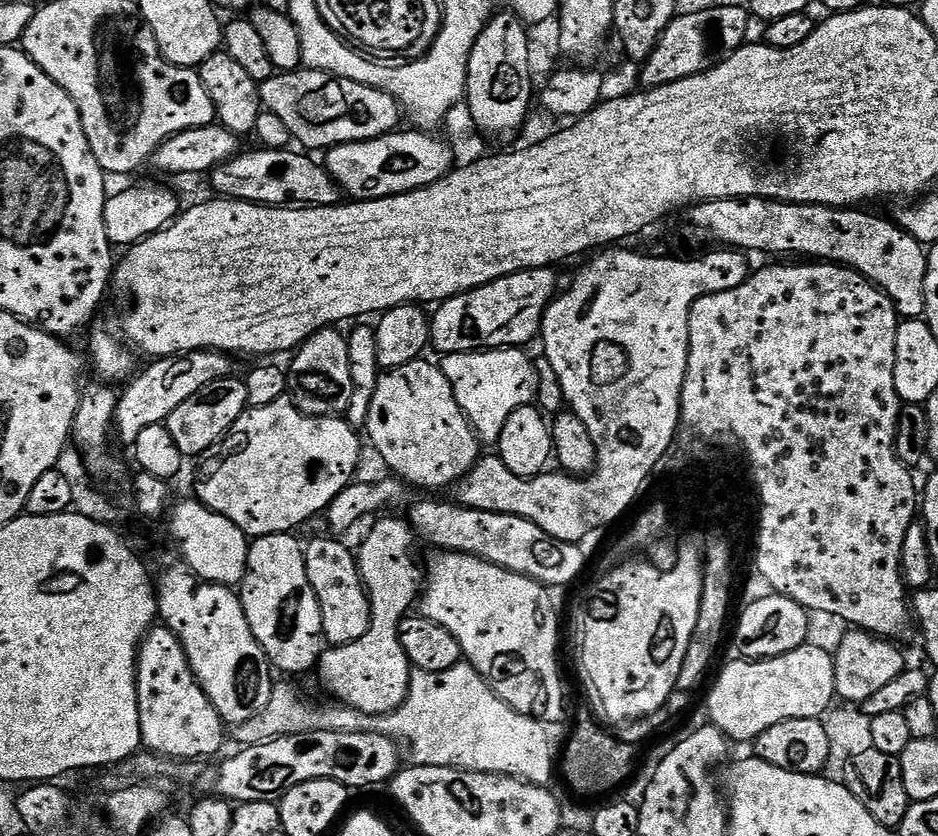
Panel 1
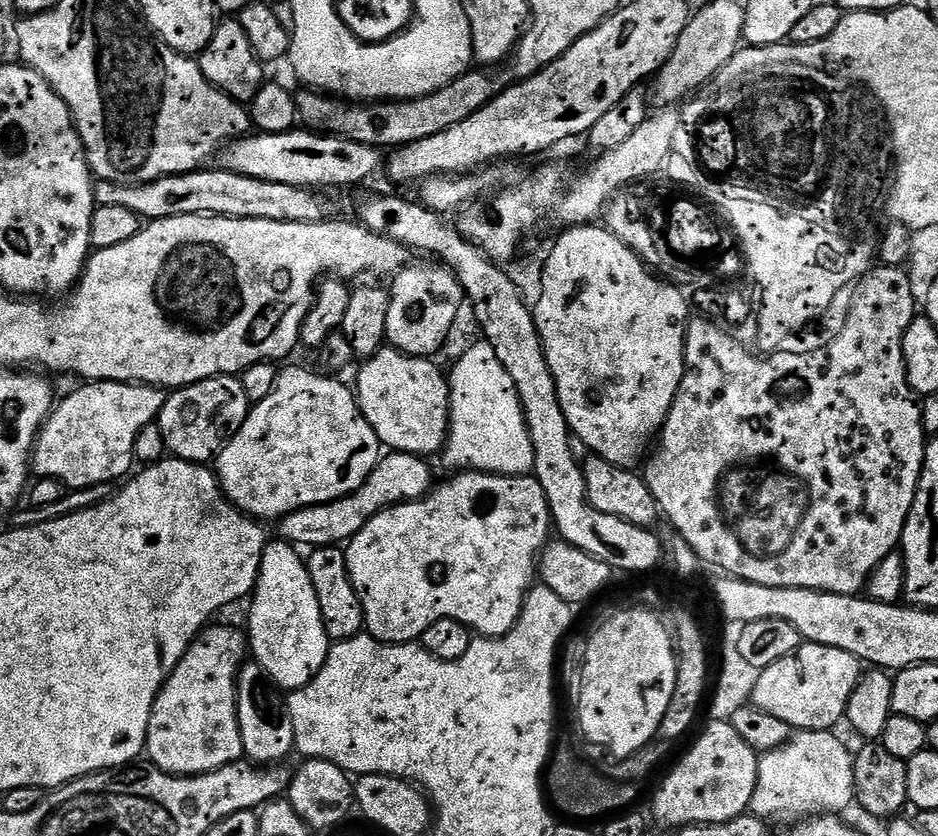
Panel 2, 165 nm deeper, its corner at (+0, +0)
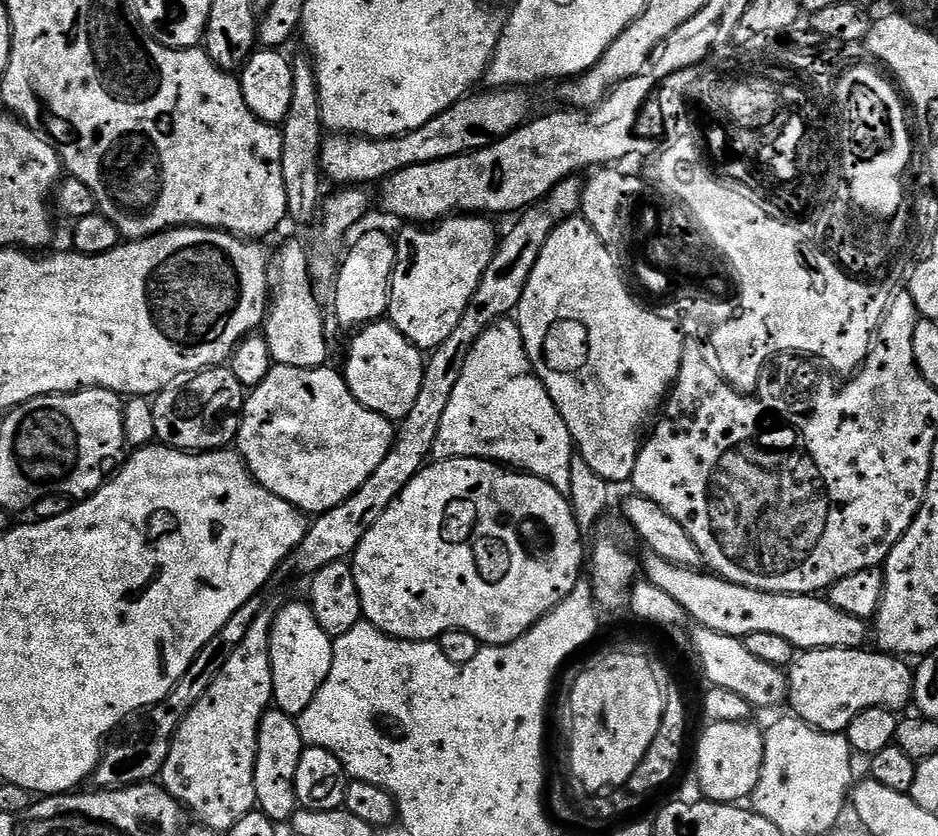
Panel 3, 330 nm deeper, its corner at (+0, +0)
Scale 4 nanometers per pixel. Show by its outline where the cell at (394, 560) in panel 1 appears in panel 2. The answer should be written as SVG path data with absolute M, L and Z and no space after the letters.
M461 471L453 480L445 484L437 483L427 496L409 504L395 504L385 512L379 512L370 518L346 544L348 558L348 573L354 582L354 590L364 607L364 627L367 635L380 640L384 644L410 644L419 641L424 635L426 626L434 626L442 618L466 621L473 633L484 638L504 636L510 629L516 627L518 618L524 609L524 599L528 597L538 580L538 565L542 559L544 547L550 542L554 532L552 511L548 509L546 494L536 480L535 475L527 476L494 476L490 472Z

